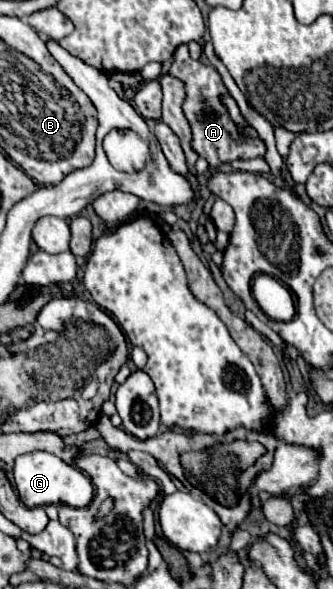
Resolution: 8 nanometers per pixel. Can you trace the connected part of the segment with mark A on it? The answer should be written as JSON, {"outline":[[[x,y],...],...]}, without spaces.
{"outline":[[[181,44],[175,52],[175,60],[167,72],[169,76],[177,78],[183,82],[185,86],[185,102],[183,102],[183,112],[185,118],[191,126],[191,148],[209,162],[211,168],[217,168],[225,162],[233,162],[239,158],[257,158],[265,154],[265,142],[259,140],[257,136],[247,136],[241,134],[237,124],[231,120],[231,114],[227,110],[227,106],[223,104],[223,96],[229,94],[229,90],[225,88],[219,72],[211,66],[211,64],[203,64],[197,60],[189,58],[189,48],[185,44]]]}

